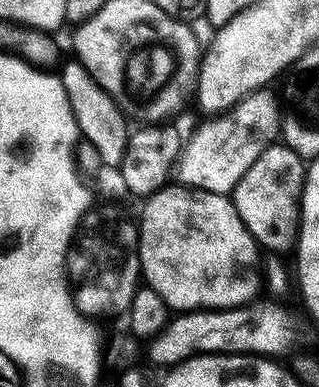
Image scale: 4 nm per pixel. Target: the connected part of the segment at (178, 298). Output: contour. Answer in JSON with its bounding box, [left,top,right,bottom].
[138,183,261,313]

